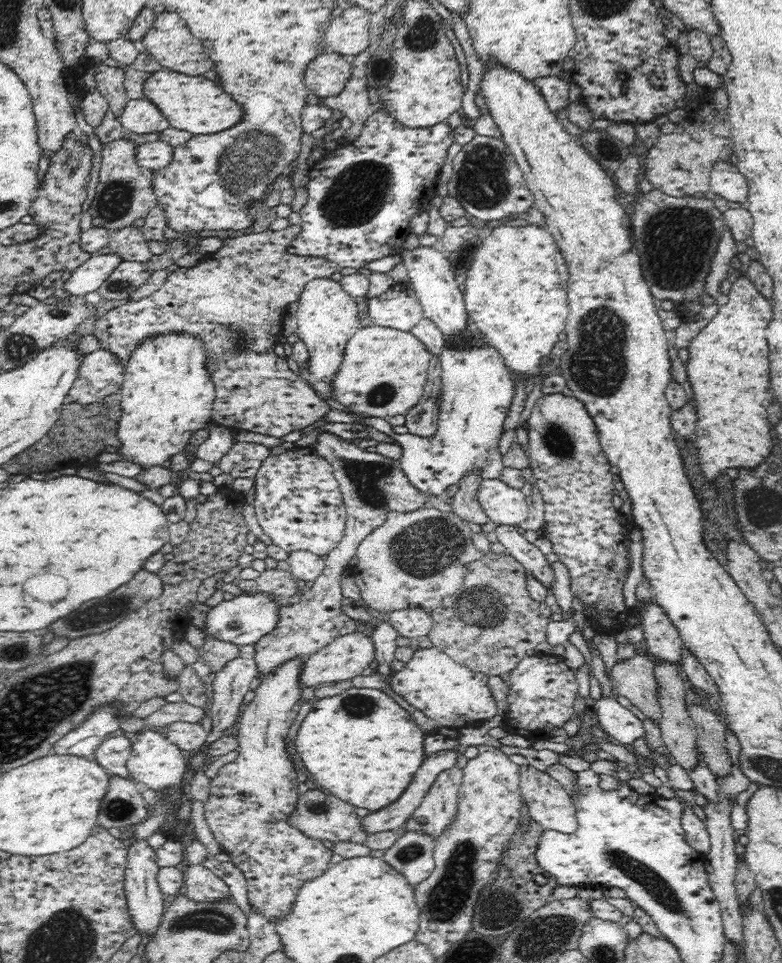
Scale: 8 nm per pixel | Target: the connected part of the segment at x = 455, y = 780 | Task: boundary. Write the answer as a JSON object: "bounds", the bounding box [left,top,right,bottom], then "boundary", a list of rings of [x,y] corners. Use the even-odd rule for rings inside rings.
{"bounds":[401,767,462,841],"boundary":[[[456,767],[441,772],[401,831],[430,835],[434,841],[439,839],[456,822],[462,776],[462,769]]]}

